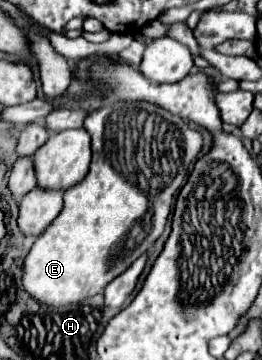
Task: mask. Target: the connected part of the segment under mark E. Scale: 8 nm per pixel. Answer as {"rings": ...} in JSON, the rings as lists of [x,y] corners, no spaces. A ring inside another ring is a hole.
{"rings":[[[114,102],[114,104],[108,104],[104,108],[100,108],[98,112],[90,112],[86,122],[84,122],[84,128],[90,132],[92,136],[92,164],[90,164],[90,172],[86,174],[86,178],[78,184],[78,186],[72,186],[70,190],[64,192],[64,208],[62,212],[54,218],[54,222],[36,238],[30,254],[26,256],[26,262],[24,262],[24,288],[30,296],[34,296],[40,304],[46,304],[46,306],[60,306],[60,304],[74,304],[74,302],[80,302],[84,298],[90,298],[98,292],[102,292],[116,276],[120,276],[138,256],[142,256],[156,240],[158,236],[164,232],[164,226],[166,226],[166,220],[170,216],[170,210],[172,210],[172,204],[180,192],[180,188],[184,186],[184,182],[188,180],[190,176],[190,170],[194,168],[196,160],[200,158],[200,150],[202,150],[202,144],[204,144],[204,138],[198,130],[192,130],[188,128],[186,122],[182,122],[178,116],[172,116],[168,114],[166,110],[150,104],[150,102]],[[144,188],[152,188],[152,200],[150,196],[144,192]]]}

